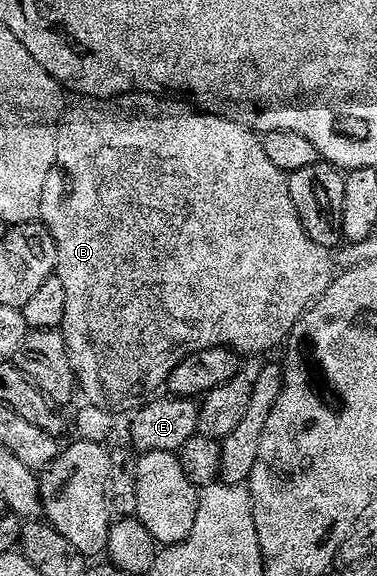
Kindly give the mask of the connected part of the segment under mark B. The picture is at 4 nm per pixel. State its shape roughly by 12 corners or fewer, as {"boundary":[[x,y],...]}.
{"boundary":[[57,126],[39,220],[90,405],[282,347],[333,285],[252,128]]}

